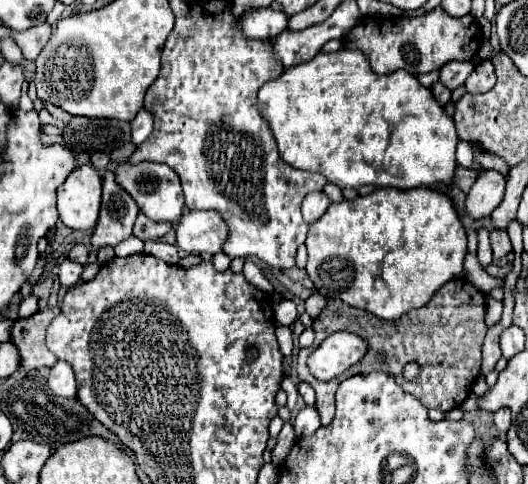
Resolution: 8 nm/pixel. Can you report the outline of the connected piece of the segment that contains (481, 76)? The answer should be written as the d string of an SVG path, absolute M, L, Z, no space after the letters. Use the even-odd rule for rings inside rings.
M484 61L472 71L472 75L466 79L464 87L468 93L486 93L494 87L494 83L496 83L494 67L490 61Z

